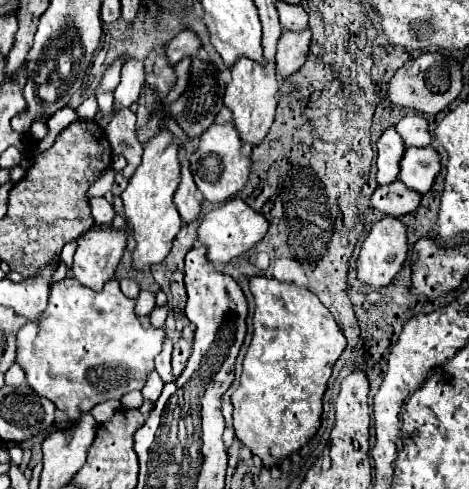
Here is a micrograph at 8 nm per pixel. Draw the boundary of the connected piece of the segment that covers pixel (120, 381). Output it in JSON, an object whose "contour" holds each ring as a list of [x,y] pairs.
{"contour":[[[72,278],[52,284],[48,308],[36,322],[24,324],[18,332],[16,362],[24,368],[32,390],[52,400],[56,408],[64,410],[72,422],[76,422],[82,412],[90,412],[104,400],[120,400],[132,390],[142,390],[146,376],[154,370],[154,358],[162,350],[166,330],[154,328],[150,324],[150,316],[136,316],[134,304],[136,298],[126,298],[118,286],[118,280],[108,282],[102,292],[88,290]]]}

